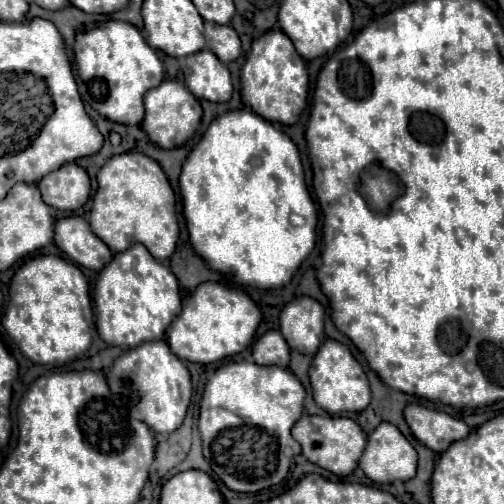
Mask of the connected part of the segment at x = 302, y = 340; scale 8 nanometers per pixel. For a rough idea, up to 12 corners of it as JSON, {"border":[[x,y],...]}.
{"border":[[298,296],[280,312],[288,346],[314,356],[324,340],[324,310]]}

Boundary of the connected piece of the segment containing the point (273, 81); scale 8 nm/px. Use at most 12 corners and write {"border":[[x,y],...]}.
{"border":[[282,30],[252,42],[242,102],[272,124],[306,106],[306,62]]}

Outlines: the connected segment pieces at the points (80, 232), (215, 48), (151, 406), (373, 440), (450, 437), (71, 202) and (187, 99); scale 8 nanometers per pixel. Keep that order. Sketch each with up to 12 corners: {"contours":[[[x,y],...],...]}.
{"contours":[[[82,216],[56,222],[54,244],[78,266],[100,272],[110,248]],[[204,24],[206,46],[228,64],[240,56],[232,26]],[[164,340],[120,354],[106,372],[130,416],[172,434],[192,398],[190,372]],[[390,422],[360,468],[376,484],[416,476],[416,450]],[[418,404],[404,416],[434,452],[470,434],[466,422]],[[74,162],[44,176],[48,206],[64,212],[90,198],[90,178]],[[176,80],[144,96],[142,130],[172,150],[200,126],[200,102]]]}

